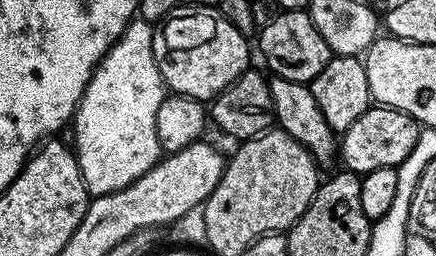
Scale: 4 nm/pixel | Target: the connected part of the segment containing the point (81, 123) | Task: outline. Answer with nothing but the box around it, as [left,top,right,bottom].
[73,19,165,197]

